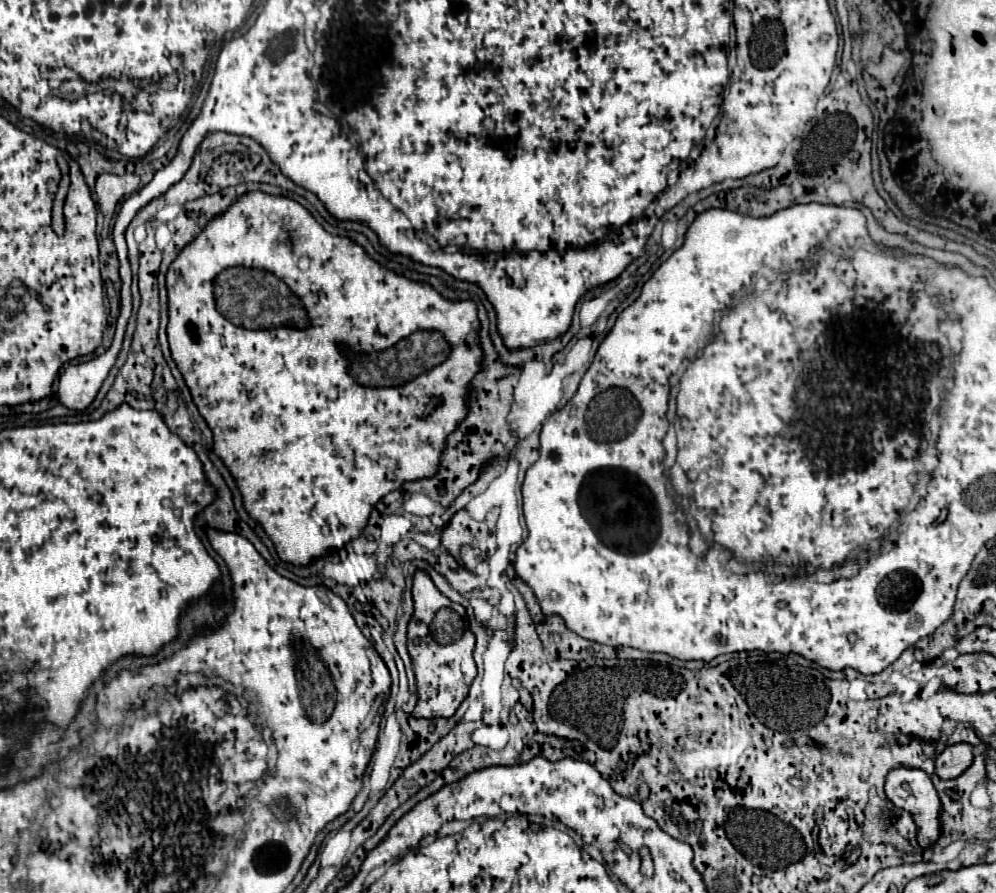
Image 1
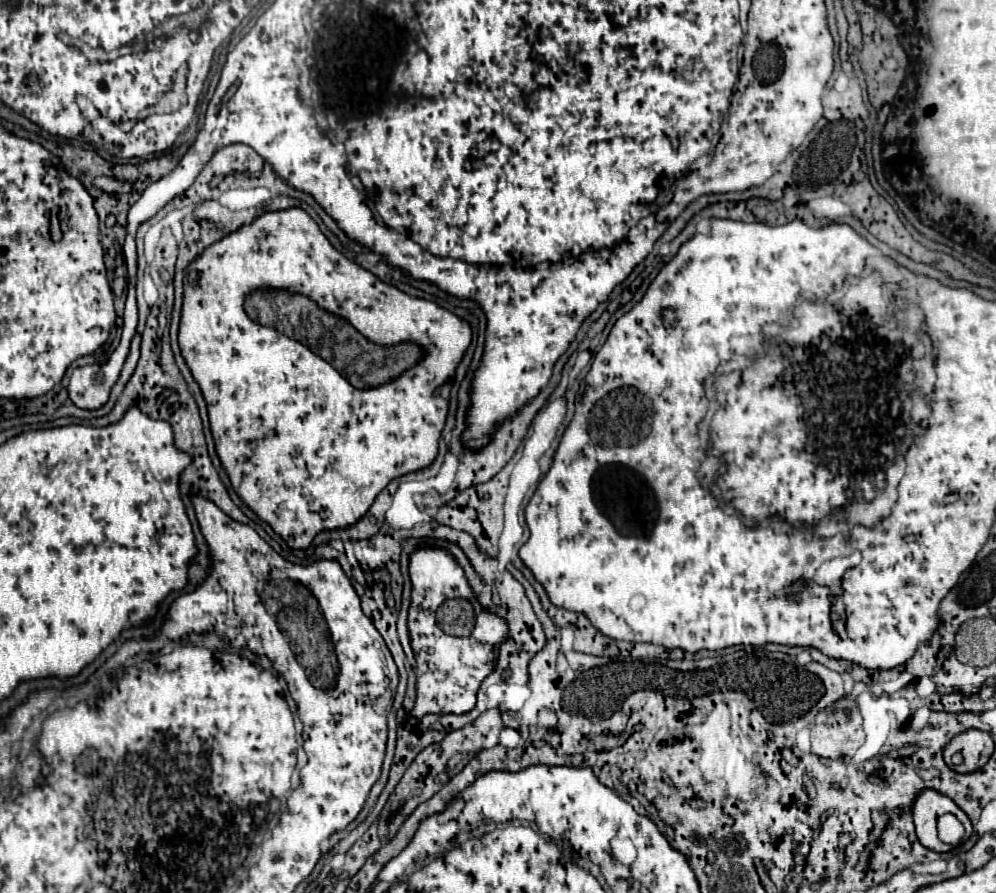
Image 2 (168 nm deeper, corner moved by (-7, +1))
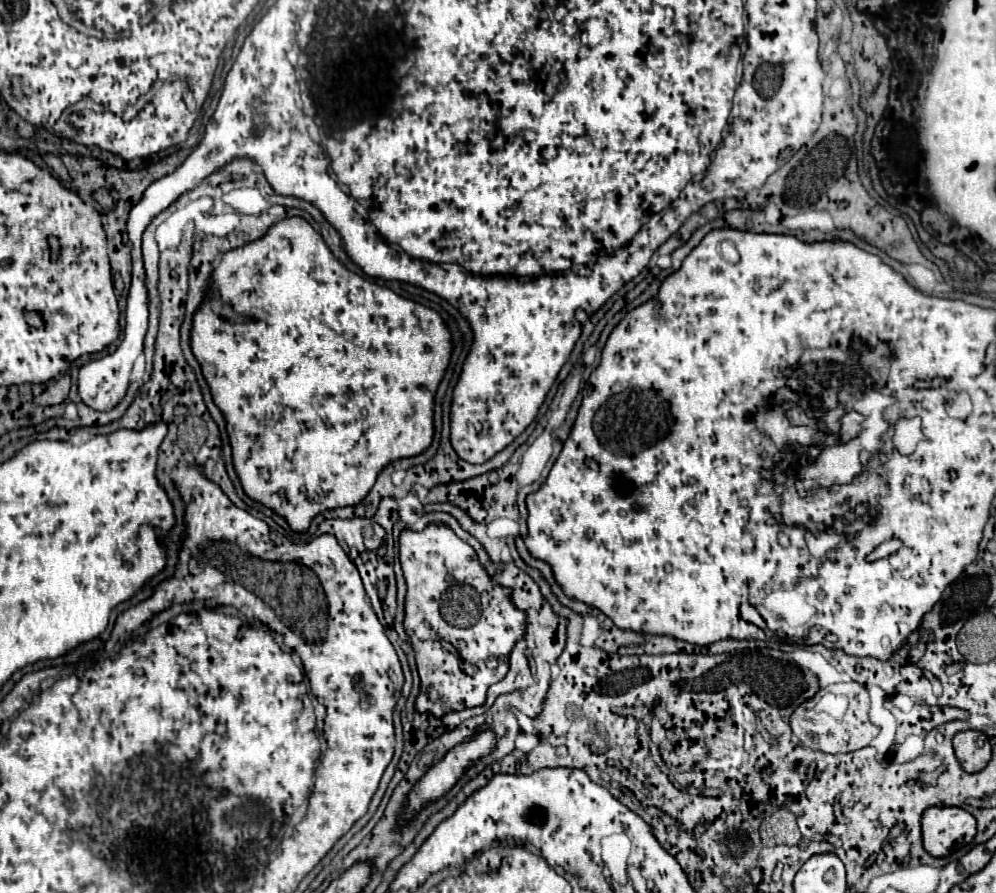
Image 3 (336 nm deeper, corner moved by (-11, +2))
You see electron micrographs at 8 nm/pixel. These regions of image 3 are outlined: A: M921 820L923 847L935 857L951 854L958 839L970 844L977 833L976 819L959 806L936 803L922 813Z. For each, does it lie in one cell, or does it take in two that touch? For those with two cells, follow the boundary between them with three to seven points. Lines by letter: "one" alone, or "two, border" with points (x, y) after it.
A: one

